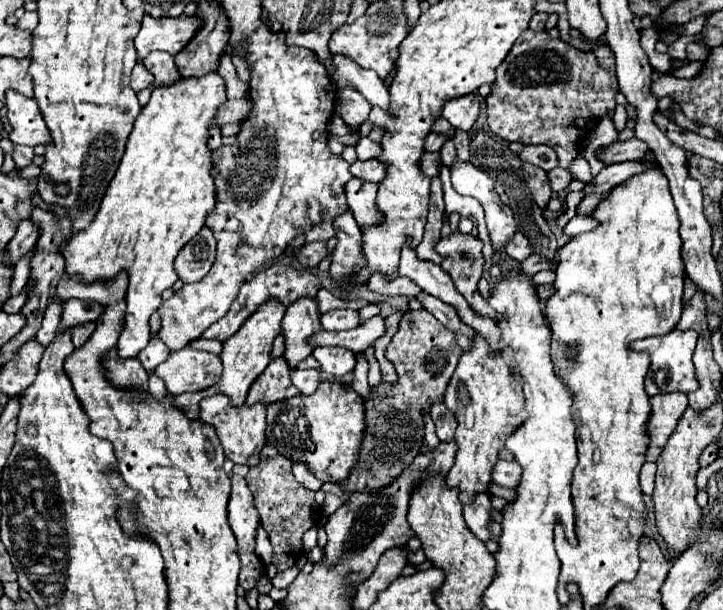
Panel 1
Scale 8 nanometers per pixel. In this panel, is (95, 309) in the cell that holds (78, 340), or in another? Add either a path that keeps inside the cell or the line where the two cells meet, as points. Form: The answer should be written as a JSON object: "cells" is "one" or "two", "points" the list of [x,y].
{"cells":"two","points":[[64,332],[68,330],[68,328],[75,328],[75,325],[80,325],[81,323],[94,322]]}

